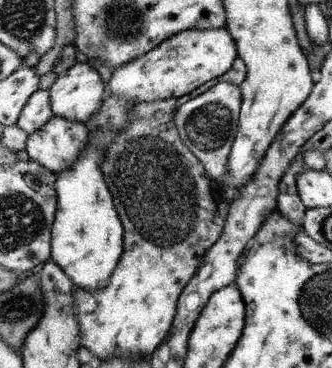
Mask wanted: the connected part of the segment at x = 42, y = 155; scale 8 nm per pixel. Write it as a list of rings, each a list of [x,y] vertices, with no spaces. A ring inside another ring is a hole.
[[[54,115],[44,128],[28,135],[25,149],[30,160],[58,176],[80,158],[88,142],[88,133],[89,128],[84,123]]]

